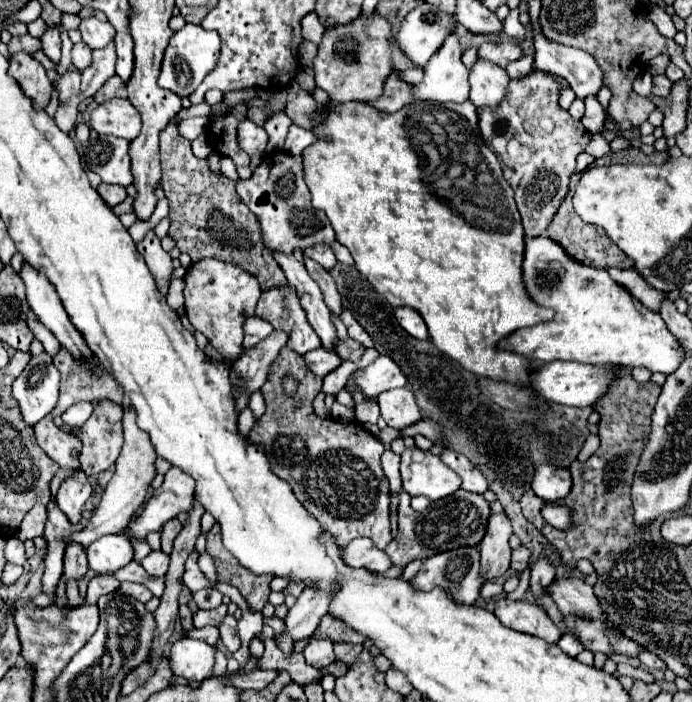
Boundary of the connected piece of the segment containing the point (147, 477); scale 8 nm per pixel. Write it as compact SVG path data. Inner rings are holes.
M132 406L124 408L122 422L124 422L124 446L116 460L116 472L114 472L112 480L108 482L108 486L102 494L102 502L94 510L94 516L86 522L86 526L80 532L74 532L72 536L68 536L66 542L80 542L82 546L90 546L94 540L98 540L104 534L124 532L130 518L134 516L134 512L144 504L148 484L156 476L156 470L154 470L156 452L152 450L152 442L148 442L148 434L136 426L136 414L134 414Z

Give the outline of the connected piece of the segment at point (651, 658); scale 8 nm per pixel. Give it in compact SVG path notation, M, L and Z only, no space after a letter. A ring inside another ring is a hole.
M644 650L644 652L638 656L638 660L640 660L640 664L644 664L644 666L648 666L648 668L666 670L666 666L664 666L664 660L660 660L656 654L652 654L652 652L648 652L648 650Z

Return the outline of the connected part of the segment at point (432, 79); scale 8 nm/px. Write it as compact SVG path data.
M448 36L442 48L424 66L424 80L414 86L418 100L438 102L466 102L470 94L468 70L460 60L462 48L456 36Z

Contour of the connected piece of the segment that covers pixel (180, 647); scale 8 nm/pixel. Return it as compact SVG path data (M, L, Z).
M180 638L170 650L170 668L176 676L188 682L204 682L212 676L216 662L216 648L194 638Z

